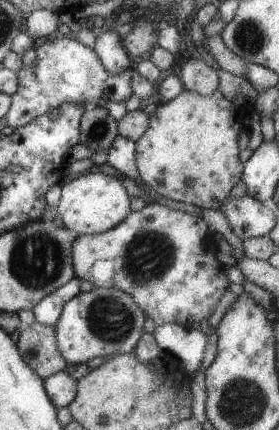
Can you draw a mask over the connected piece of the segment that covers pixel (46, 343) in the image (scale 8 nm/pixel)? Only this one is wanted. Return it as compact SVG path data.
M36 321L22 328L17 343L22 359L42 379L66 370L68 363L59 352L55 326Z

